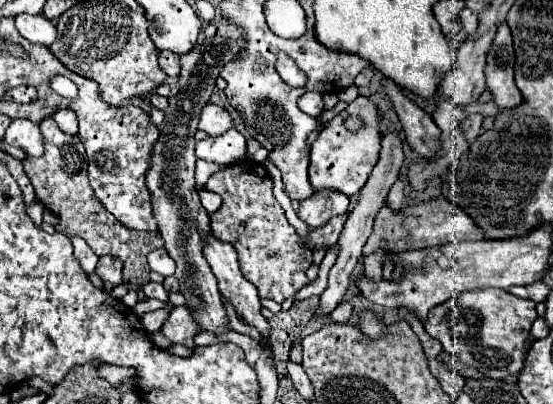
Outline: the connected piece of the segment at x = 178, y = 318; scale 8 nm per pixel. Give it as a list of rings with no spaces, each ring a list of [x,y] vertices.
[[[177,306],[171,310],[171,316],[163,324],[161,332],[173,342],[173,344],[185,344],[189,348],[195,348],[193,338],[199,334],[199,328],[195,328],[195,320],[191,320],[191,310],[187,306]]]

